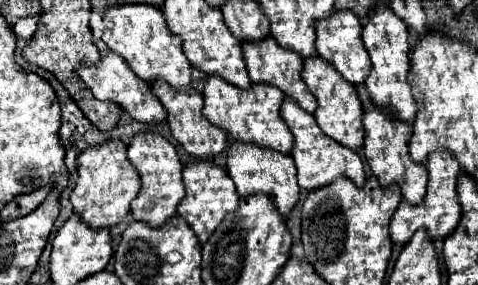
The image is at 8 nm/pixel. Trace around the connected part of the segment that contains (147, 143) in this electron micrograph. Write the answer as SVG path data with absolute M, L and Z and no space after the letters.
M140 131L132 143L128 145L128 159L140 171L142 189L138 197L132 201L132 217L136 221L146 221L152 227L160 227L170 217L176 215L176 207L184 197L184 183L182 183L182 163L176 153L176 147L164 139L160 133L154 131Z

